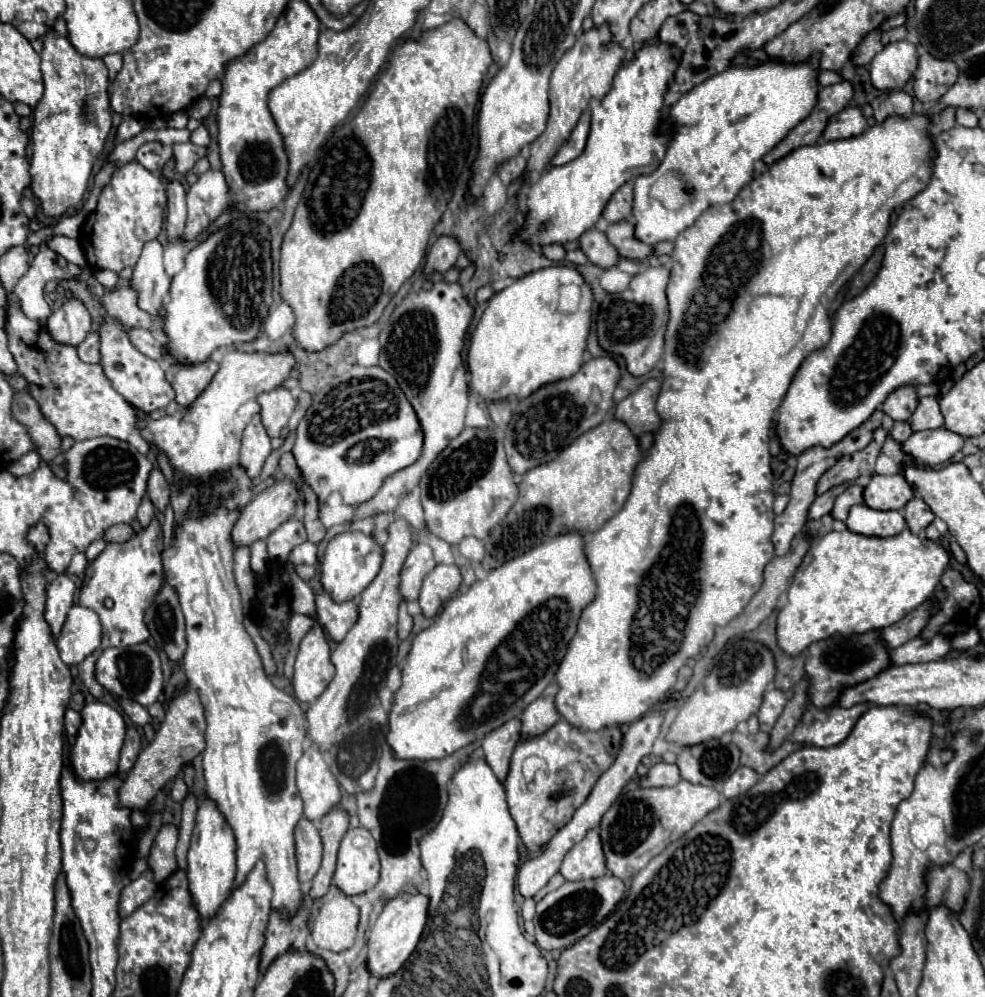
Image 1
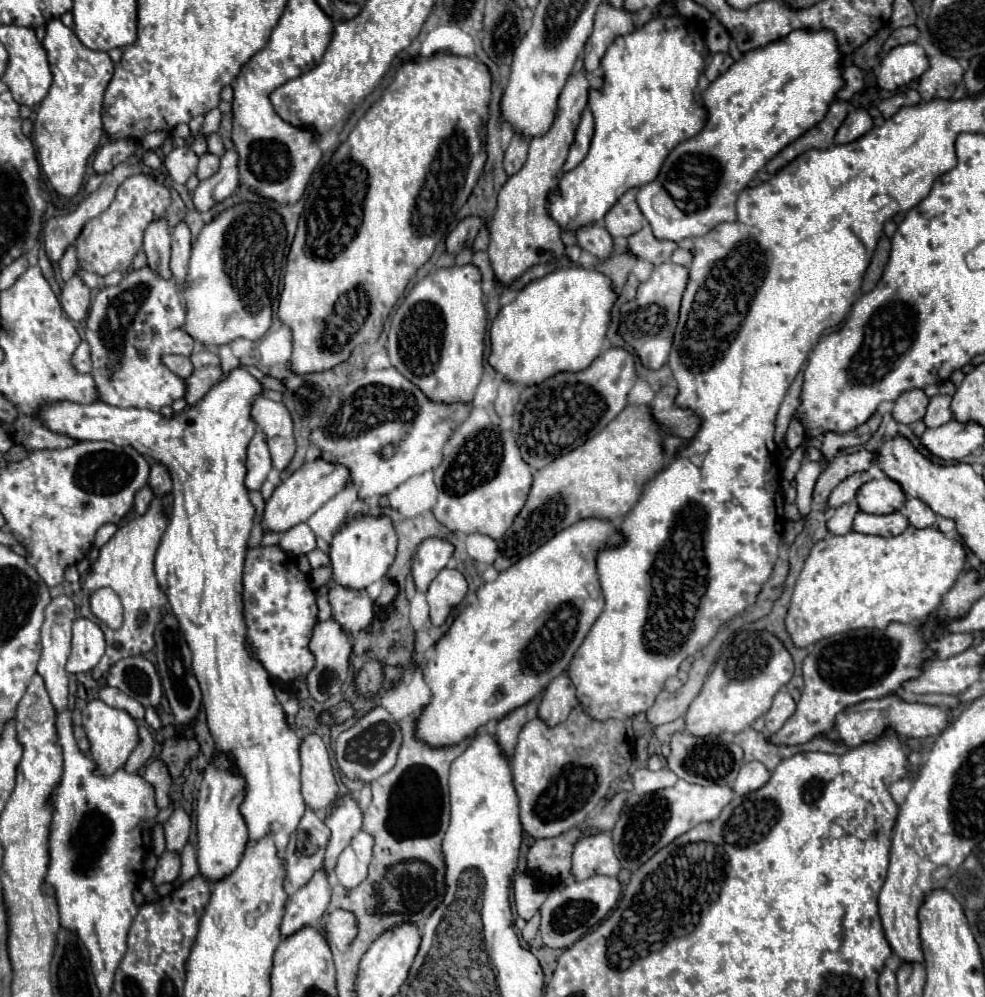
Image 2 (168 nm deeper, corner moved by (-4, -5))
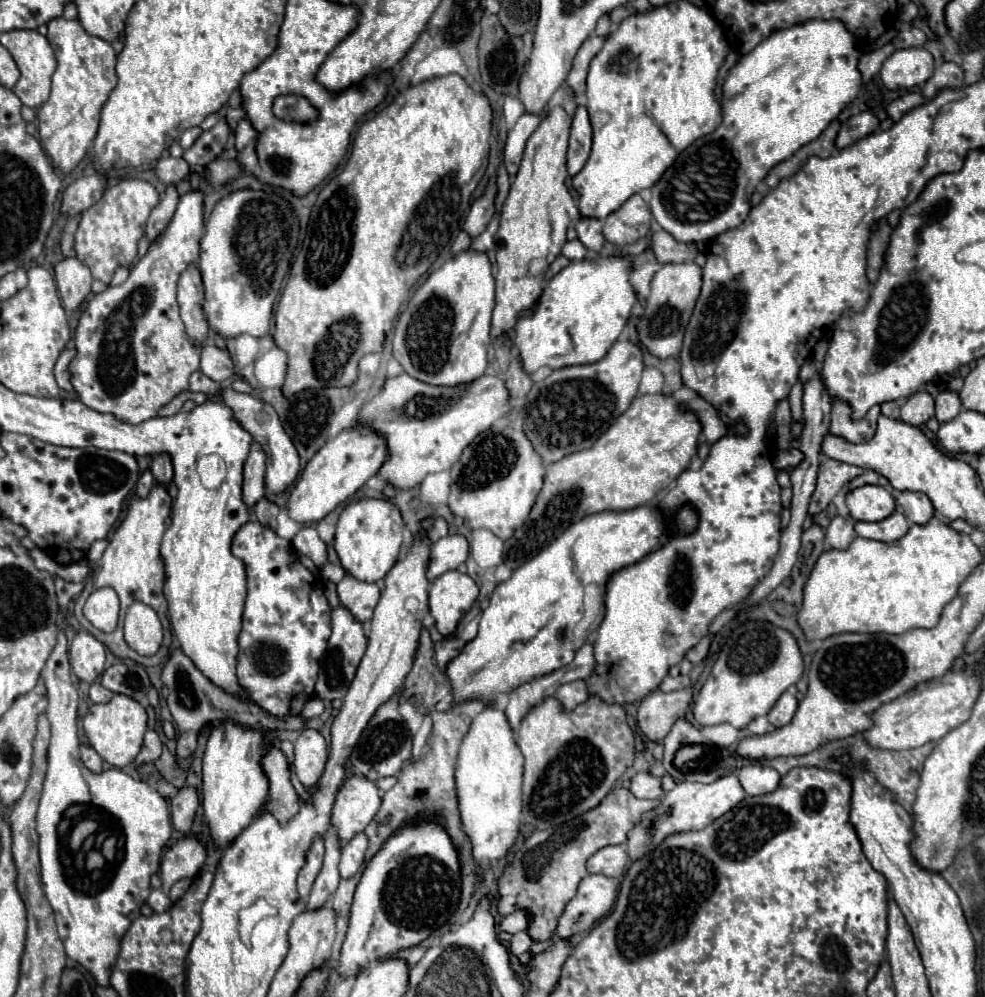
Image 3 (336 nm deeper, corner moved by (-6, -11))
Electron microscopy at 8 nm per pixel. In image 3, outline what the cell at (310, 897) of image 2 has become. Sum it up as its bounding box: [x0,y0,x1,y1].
[307,827,341,909]

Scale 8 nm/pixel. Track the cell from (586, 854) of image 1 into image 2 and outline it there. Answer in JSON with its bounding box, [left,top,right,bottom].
[571,833,621,881]

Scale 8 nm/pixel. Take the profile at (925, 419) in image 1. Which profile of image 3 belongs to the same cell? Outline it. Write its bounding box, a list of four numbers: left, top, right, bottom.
[935,391,961,423]

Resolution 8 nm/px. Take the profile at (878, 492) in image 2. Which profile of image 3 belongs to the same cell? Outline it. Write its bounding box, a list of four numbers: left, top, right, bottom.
[847,485,895,521]

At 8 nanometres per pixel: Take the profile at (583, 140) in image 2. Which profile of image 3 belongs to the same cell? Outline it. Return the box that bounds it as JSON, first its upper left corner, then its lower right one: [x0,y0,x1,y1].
[567,105,593,177]

